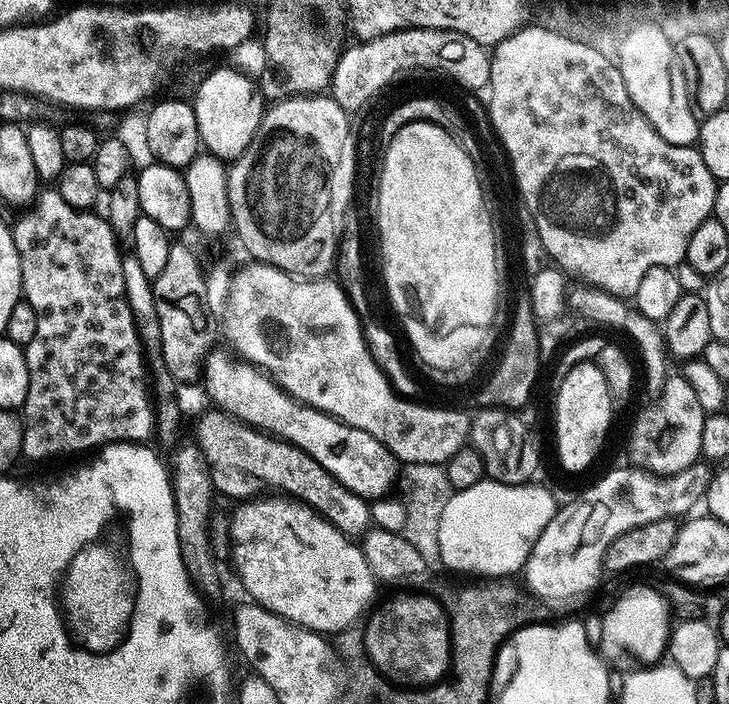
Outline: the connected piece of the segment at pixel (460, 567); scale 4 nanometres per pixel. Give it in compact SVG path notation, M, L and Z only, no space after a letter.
M485 478L466 490L453 491L438 522L438 546L443 567L452 572L469 572L472 578L508 578L511 572L519 573L531 548L558 509L558 501L536 483L506 485Z

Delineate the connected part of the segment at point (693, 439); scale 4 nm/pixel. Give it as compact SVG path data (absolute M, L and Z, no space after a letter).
M669 374L664 385L655 393L653 404L648 404L636 416L632 433L628 436L628 456L633 465L655 476L676 475L699 461L702 453L702 426L705 413L698 406L698 398L682 374Z

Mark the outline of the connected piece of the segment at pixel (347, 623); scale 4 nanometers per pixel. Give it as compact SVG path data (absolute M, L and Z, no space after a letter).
M264 494L237 504L240 505L233 510L232 521L228 524L228 532L232 535L232 564L251 603L261 604L283 620L318 633L351 629L355 625L352 623L365 615L364 608L373 607L378 581L366 562L363 547L339 532L309 504L283 494Z

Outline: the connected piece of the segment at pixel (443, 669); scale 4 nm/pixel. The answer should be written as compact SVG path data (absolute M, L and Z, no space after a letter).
M406 594L375 607L367 620L363 629L366 654L390 682L403 688L431 687L449 673L451 625L442 602L430 596Z

